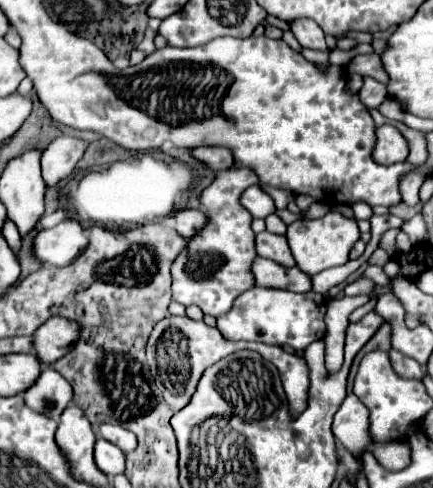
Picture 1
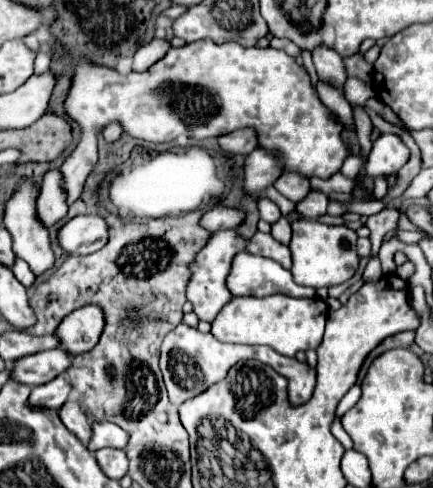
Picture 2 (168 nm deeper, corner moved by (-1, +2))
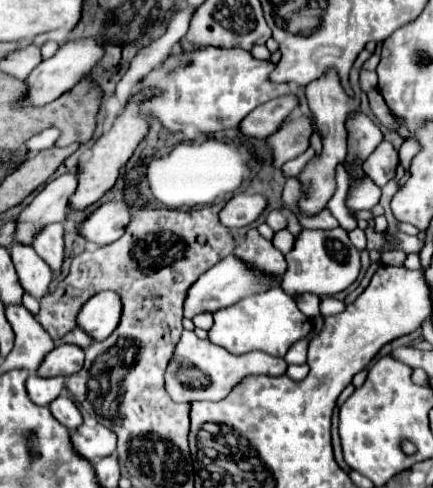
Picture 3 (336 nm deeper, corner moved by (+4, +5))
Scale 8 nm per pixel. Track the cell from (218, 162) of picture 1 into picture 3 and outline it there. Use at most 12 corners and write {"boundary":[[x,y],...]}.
{"boundary":[[295,94],[255,108],[241,134],[265,140],[297,108]]}

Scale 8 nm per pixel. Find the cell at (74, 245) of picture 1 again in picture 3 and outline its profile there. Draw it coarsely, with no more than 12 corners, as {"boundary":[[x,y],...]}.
{"boundary":[[105,202],[77,226],[87,242],[105,246],[129,224],[125,202]]}

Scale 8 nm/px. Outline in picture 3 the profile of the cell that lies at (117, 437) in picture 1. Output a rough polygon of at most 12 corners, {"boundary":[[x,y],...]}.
{"boundary":[[83,424],[71,442],[83,458],[115,452],[117,434],[103,424]]}

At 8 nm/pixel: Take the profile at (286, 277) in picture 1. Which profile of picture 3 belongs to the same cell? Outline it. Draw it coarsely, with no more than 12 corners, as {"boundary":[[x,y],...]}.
{"boundary":[[229,254],[187,290],[185,318],[281,284]]}

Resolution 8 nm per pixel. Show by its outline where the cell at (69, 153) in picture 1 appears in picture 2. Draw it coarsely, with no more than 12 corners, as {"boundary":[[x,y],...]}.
{"boundary":[[58,169],[44,175],[36,217],[48,229],[66,217]]}

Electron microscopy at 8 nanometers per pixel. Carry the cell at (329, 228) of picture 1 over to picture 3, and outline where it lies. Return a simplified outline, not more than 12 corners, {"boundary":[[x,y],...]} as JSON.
{"boundary":[[343,228],[295,238],[281,288],[329,296],[351,286],[359,250]]}

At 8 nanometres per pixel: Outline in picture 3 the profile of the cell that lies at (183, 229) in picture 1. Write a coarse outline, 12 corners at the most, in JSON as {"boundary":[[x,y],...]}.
{"boundary":[[235,194],[219,212],[225,228],[249,226],[265,208],[259,194]]}

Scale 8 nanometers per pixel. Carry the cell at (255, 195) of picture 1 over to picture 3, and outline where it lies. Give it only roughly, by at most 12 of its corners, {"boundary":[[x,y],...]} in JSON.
{"boundary":[[279,210],[267,214],[267,224],[277,232],[287,226]]}

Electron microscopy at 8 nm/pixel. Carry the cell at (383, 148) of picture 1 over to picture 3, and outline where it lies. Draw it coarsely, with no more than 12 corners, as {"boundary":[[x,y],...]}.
{"boundary":[[383,140],[363,172],[383,188],[395,178],[397,150]]}

